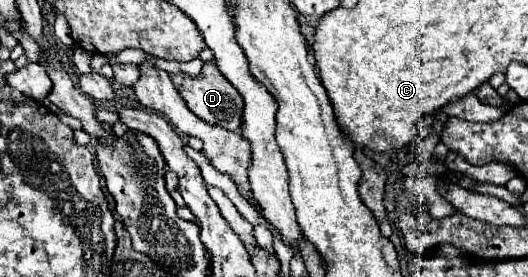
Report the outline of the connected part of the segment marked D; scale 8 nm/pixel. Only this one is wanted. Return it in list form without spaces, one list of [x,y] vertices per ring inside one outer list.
[[[205,64],[199,76],[183,76],[177,82],[177,76],[171,74],[171,80],[175,84],[175,88],[179,90],[179,94],[183,96],[183,100],[187,102],[189,110],[193,114],[197,114],[201,120],[215,124],[215,126],[223,126],[227,130],[239,130],[243,124],[243,98],[241,94],[231,86],[231,82],[227,82],[227,78],[217,70],[215,64]]]

